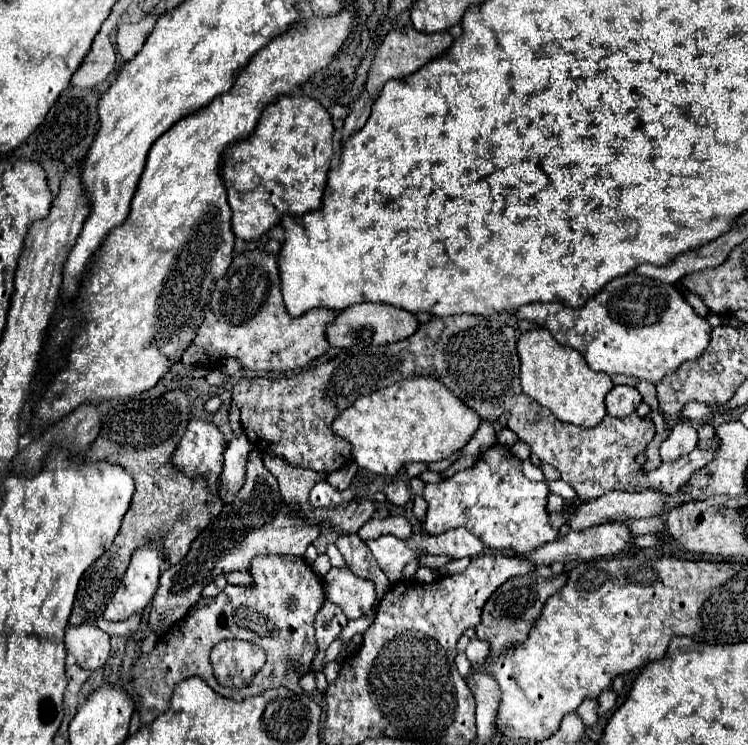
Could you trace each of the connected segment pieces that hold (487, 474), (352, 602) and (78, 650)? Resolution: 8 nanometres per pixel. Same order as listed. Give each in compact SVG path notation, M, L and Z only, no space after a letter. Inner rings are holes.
M494 444L472 468L438 484L426 484L424 500L428 502L428 514L424 526L428 534L442 534L464 526L476 534L484 546L512 550L516 556L522 556L558 538L558 530L554 530L548 522L548 494L550 490L546 482L532 482L524 478L520 460L508 448Z
M330 568L324 576L324 586L326 598L338 604L350 620L370 614L374 608L374 582L352 574L350 568Z
M80 624L66 630L66 652L84 670L98 670L110 652L110 638L92 624Z

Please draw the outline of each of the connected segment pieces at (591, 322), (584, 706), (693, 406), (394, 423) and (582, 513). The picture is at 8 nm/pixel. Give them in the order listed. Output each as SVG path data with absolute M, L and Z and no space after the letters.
M636 272L614 278L582 308L568 308L558 302L536 302L522 306L516 316L548 328L560 344L580 350L592 370L610 376L636 376L652 384L658 384L680 364L696 360L708 348L712 332L708 320L694 312L676 286Z
M584 700L578 708L578 716L582 718L582 722L586 722L586 726L592 726L598 720L598 700Z
M690 402L684 406L682 416L686 420L690 420L692 424L706 424L710 420L710 406L708 404L700 404L700 402Z
M416 376L356 400L332 424L332 432L352 444L352 456L360 468L382 476L394 476L410 462L438 462L468 444L480 426L480 418L444 384L432 376Z
M644 490L644 492L636 492L636 494L628 494L628 492L610 492L610 494L604 494L596 500L588 500L588 502L578 502L574 504L576 506L576 512L568 516L566 524L570 526L570 530L586 530L586 528L592 528L592 526L598 526L598 524L606 524L606 522L622 522L626 518L650 518L650 516L660 516L684 502L688 502L690 498L686 494L676 492L674 496L666 496L662 492L650 492L650 490Z

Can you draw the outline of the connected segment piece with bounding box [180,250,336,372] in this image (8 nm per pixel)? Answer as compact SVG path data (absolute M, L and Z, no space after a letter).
M248 250L236 256L226 276L216 282L210 310L180 362L184 366L212 370L220 366L220 360L234 358L244 370L252 372L288 372L304 368L328 350L324 332L332 318L336 318L336 312L324 308L310 310L300 318L288 316L280 294L278 258L262 250Z

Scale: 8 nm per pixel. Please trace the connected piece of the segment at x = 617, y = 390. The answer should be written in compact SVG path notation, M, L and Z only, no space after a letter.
M614 386L606 396L606 410L610 416L628 416L640 402L640 392L634 386Z

